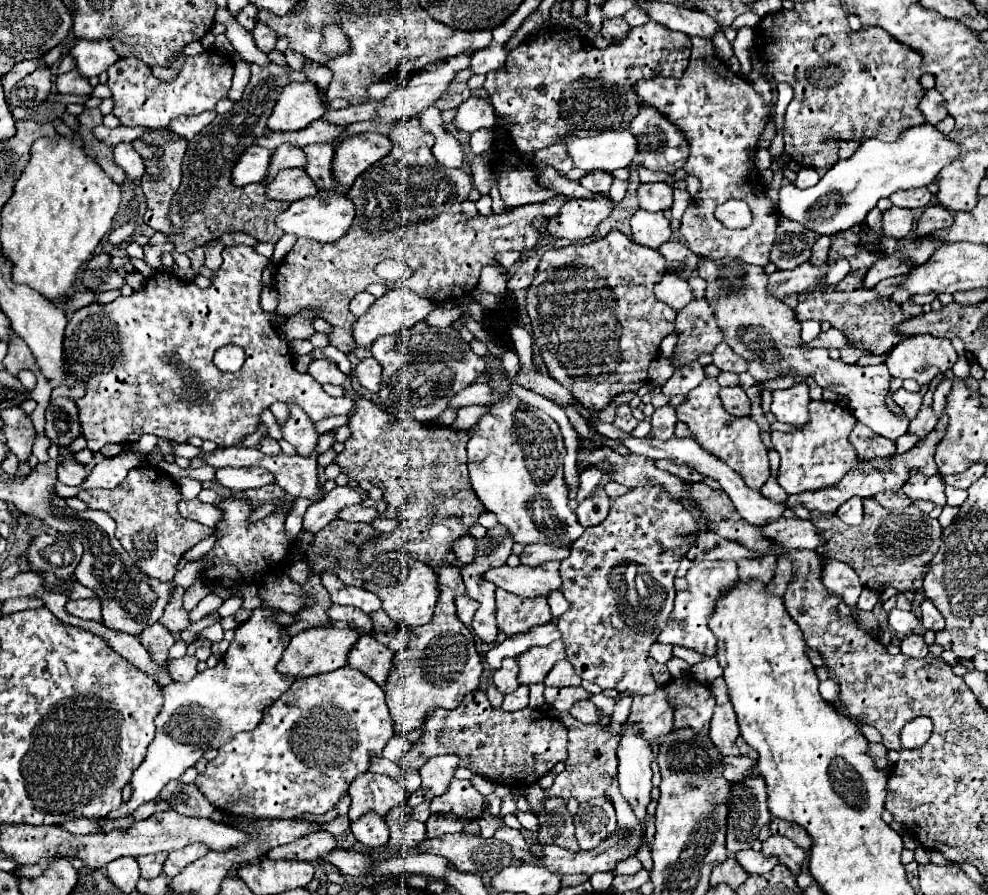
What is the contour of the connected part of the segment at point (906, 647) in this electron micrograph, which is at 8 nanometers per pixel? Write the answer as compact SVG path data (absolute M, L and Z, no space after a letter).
M910 634L902 640L900 644L902 654L912 656L912 658L924 658L928 654L928 644L924 642L924 638L920 634Z

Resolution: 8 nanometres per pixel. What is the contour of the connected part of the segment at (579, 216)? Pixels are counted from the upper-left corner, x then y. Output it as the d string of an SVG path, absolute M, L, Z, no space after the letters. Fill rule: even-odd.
M598 194L590 200L568 200L560 214L548 220L546 232L554 238L566 238L580 242L592 236L600 222L604 222L614 210L614 202L606 194Z

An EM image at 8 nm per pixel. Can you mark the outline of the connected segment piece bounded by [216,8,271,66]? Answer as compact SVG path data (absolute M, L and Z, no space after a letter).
M226 8L216 10L216 22L226 26L226 36L232 42L234 50L246 60L246 62L256 63L261 66L268 66L270 60L263 51L255 44L252 34L246 32L236 20L232 20L232 14Z

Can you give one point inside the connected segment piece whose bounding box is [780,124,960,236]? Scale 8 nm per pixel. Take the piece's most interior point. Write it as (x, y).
(851, 188)

